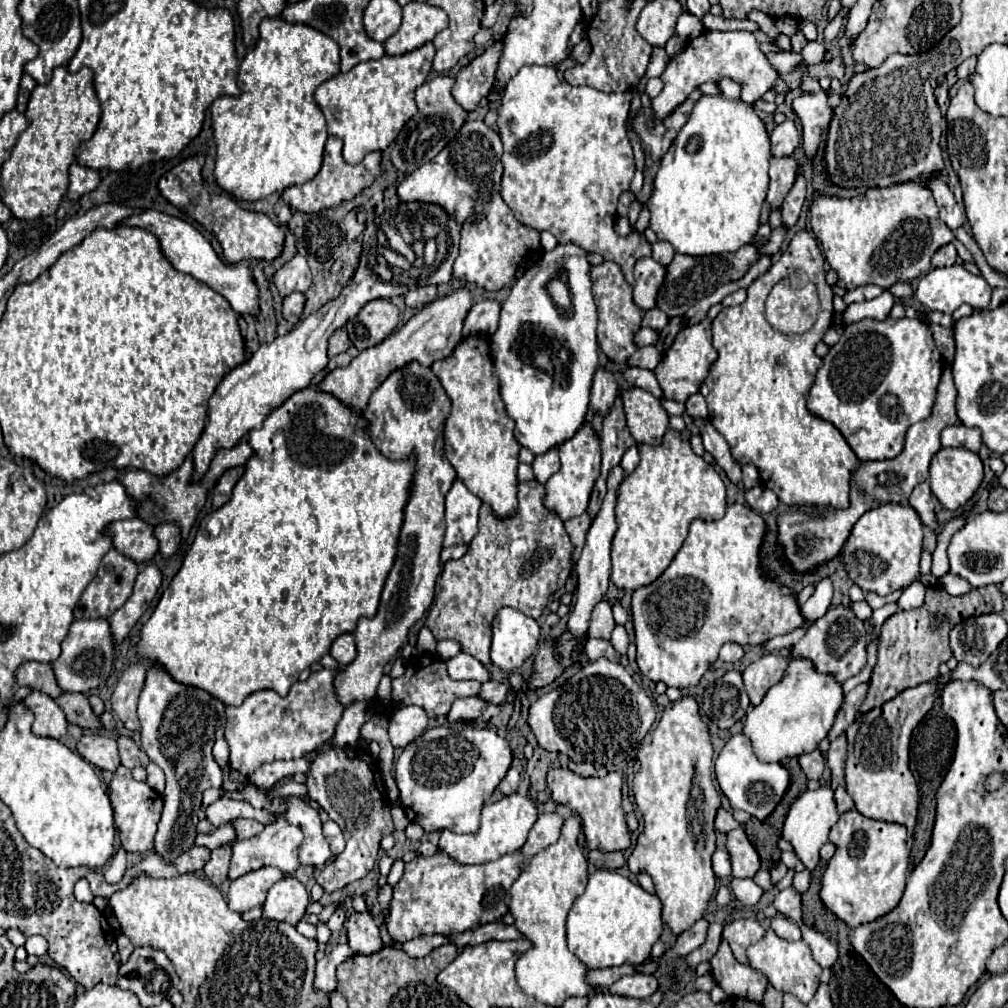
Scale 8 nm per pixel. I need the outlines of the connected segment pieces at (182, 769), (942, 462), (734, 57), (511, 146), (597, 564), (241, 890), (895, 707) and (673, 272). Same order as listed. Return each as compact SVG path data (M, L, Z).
M152 665L146 675L146 685L142 689L138 701L138 719L140 719L140 735L142 735L142 751L166 773L166 789L164 789L164 811L158 823L158 831L154 837L154 851L166 861L172 863L184 851L194 847L196 825L198 825L198 809L202 803L202 793L208 787L222 787L224 771L212 757L212 745L218 737L224 735L224 703L212 697L210 693L182 685L174 681L164 669Z
M946 447L946 449L940 449L932 457L932 463L930 463L930 489L938 497L938 501L950 511L960 511L972 499L972 495L976 493L976 489L982 483L982 477L984 477L982 461L980 461L978 453L974 453L974 451L968 451L964 447L960 447L960 449Z
M704 31L698 39L694 39L680 55L670 59L666 71L662 73L664 89L660 95L652 99L652 109L656 119L664 119L670 115L694 89L698 89L704 81L718 83L722 77L730 77L742 85L742 99L746 103L754 103L768 89L774 87L778 79L778 71L772 67L768 57L762 53L758 39L750 31Z
M526 65L522 67L508 83L502 103L498 107L498 127L500 127L500 137L504 143L504 155L502 155L502 165L504 165L504 175L502 175L502 199L508 203L508 207L512 209L512 213L516 215L516 219L526 225L532 227L536 231L550 231L558 243L576 243L578 247L582 247L584 251L590 253L598 253L604 257L604 261L614 261L622 267L626 279L630 285L634 285L634 277L632 277L632 267L640 257L650 257L652 255L652 243L646 241L646 237L638 231L632 231L630 235L622 237L614 231L614 217L616 217L616 205L618 205L618 197L630 189L630 181L634 177L636 165L634 165L634 155L632 155L632 145L630 139L626 135L626 119L628 119L628 111L630 111L630 99L632 93L602 93L594 87L572 87L564 81L560 81L556 77L556 67L540 67L540 65Z
M620 465L612 467L610 473L608 473L608 479L606 479L606 495L602 499L602 505L600 505L600 511L598 515L594 517L588 533L586 533L586 543L584 543L584 549L582 549L582 555L576 563L576 573L578 573L578 593L576 593L576 603L574 603L574 609L570 613L570 619L568 619L568 631L572 631L578 639L586 637L586 631L588 631L588 623L590 623L590 613L594 609L594 605L598 601L602 601L606 589L608 589L608 581L610 581L610 543L612 543L612 537L616 533L616 517L614 517L614 505L616 505L616 495L618 495L618 485L622 483L624 479L624 469Z
M262 867L260 871L250 871L248 875L230 881L228 907L236 913L246 913L252 907L264 905L268 889L284 877L286 873L276 867Z
M930 681L904 689L896 699L890 699L882 707L860 715L846 731L846 791L864 817L900 823L909 833L914 832L918 814L918 785L910 773L910 737L914 727L932 709L936 691L938 685Z
M748 243L744 247L740 247L736 253L722 253L722 255L704 255L704 257L690 257L690 255L682 255L676 253L674 261L668 265L668 275L664 279L664 285L660 287L658 293L658 307L662 311L668 313L668 317L678 317L684 315L694 303L698 303L700 299L708 297L714 293L714 289L736 281L740 277L744 277L744 273L760 259L758 249Z

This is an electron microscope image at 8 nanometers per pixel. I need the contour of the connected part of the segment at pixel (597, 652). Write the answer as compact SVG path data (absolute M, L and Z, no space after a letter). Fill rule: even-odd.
M588 639L585 645L585 652L589 661L596 661L600 657L605 657L610 661L616 659L616 651L614 651L612 643L606 641L606 639Z

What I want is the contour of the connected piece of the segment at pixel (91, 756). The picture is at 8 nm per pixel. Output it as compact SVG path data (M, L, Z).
M98 733L82 735L76 745L76 751L88 763L92 763L104 771L116 771L116 767L120 765L118 745L116 745L116 739L112 739L112 737L104 737Z

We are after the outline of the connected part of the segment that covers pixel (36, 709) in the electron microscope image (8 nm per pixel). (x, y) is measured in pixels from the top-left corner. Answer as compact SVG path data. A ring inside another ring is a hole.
M32 691L28 697L24 697L22 705L34 713L34 725L32 725L34 735L52 739L60 739L62 735L66 735L68 721L64 719L64 713L60 711L60 707L52 697L40 691Z

